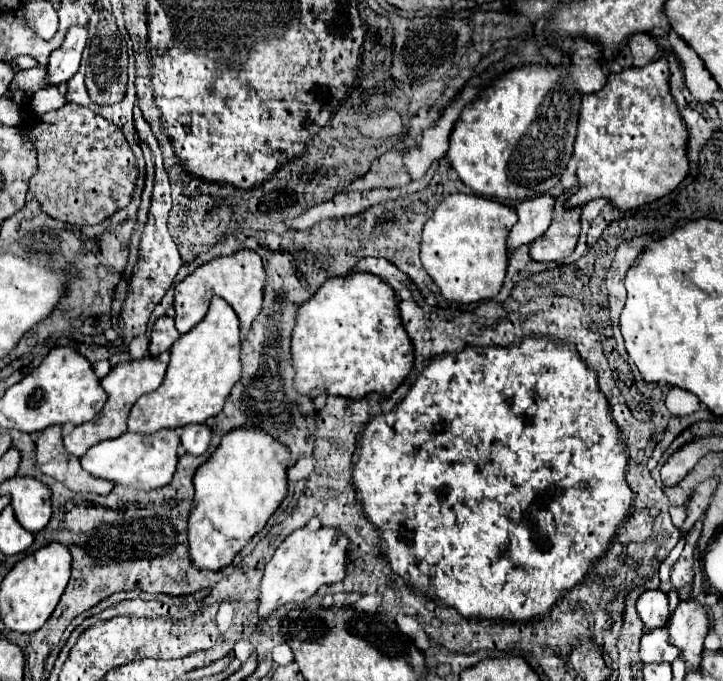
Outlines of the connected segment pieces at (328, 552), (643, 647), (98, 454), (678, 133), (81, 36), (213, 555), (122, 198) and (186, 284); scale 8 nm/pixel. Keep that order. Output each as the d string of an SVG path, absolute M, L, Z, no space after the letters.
M306 528L294 530L278 546L272 560L264 568L264 576L260 582L260 596L258 596L258 616L266 620L280 606L292 604L292 602L302 604L320 586L340 582L346 576L346 570L344 570L346 548L348 548L348 538L334 528L320 528L316 532L308 532Z
M658 628L652 632L646 632L640 642L640 660L646 664L658 664L658 662L674 662L678 658L678 650L670 646L666 628Z
M156 432L154 436L136 436L136 434L122 434L118 440L104 440L102 444L94 444L82 458L82 468L92 476L112 482L114 486L128 486L134 490L156 490L168 486L178 464L178 444L180 434L176 432Z
M658 58L644 68L610 74L602 90L582 96L574 142L578 192L568 206L584 206L604 198L626 212L670 194L688 172L688 132L668 88L668 62Z
M70 26L60 48L50 54L48 84L68 82L80 68L80 58L88 40L88 26Z
M236 428L228 432L212 458L194 474L196 496L188 518L188 548L194 568L222 570L258 534L268 518L286 498L286 468L290 452L258 428Z
M24 104L24 130L38 150L38 172L30 178L30 192L48 216L76 224L96 226L132 202L138 162L124 132L102 116L76 104L36 114Z
M242 250L232 256L214 258L208 264L196 268L190 276L186 276L180 284L174 288L174 310L176 310L176 328L180 334L190 332L208 312L212 296L224 298L236 312L240 320L240 330L250 330L252 322L262 310L262 298L264 298L264 284L266 284L266 270L262 264L262 258L252 250Z

